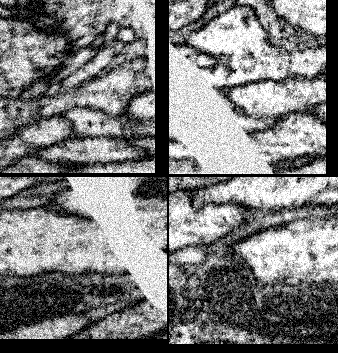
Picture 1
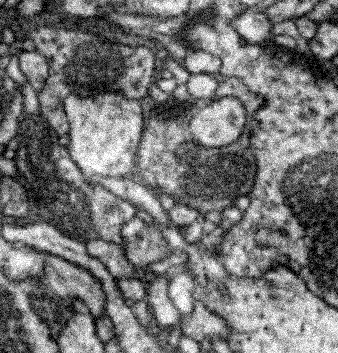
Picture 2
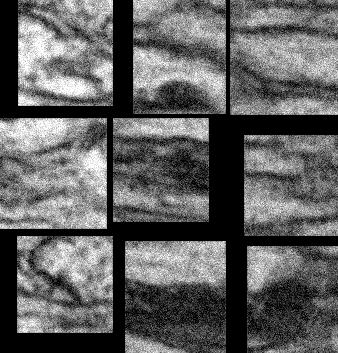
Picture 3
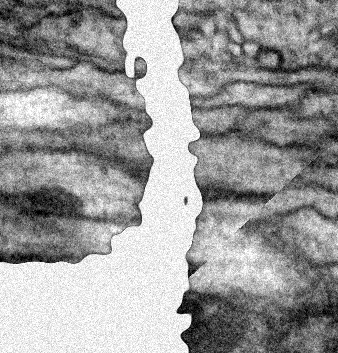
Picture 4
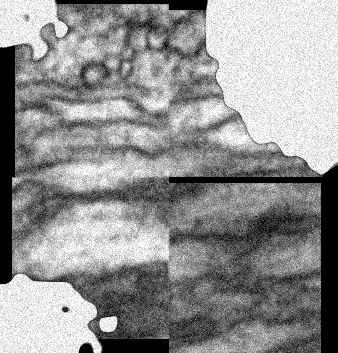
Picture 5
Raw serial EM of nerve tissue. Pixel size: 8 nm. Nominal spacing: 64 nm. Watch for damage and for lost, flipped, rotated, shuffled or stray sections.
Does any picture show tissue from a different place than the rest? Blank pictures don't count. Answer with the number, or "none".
2

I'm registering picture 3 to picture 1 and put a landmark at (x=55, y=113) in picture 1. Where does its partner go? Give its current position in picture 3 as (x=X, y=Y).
(x=49, y=322)

